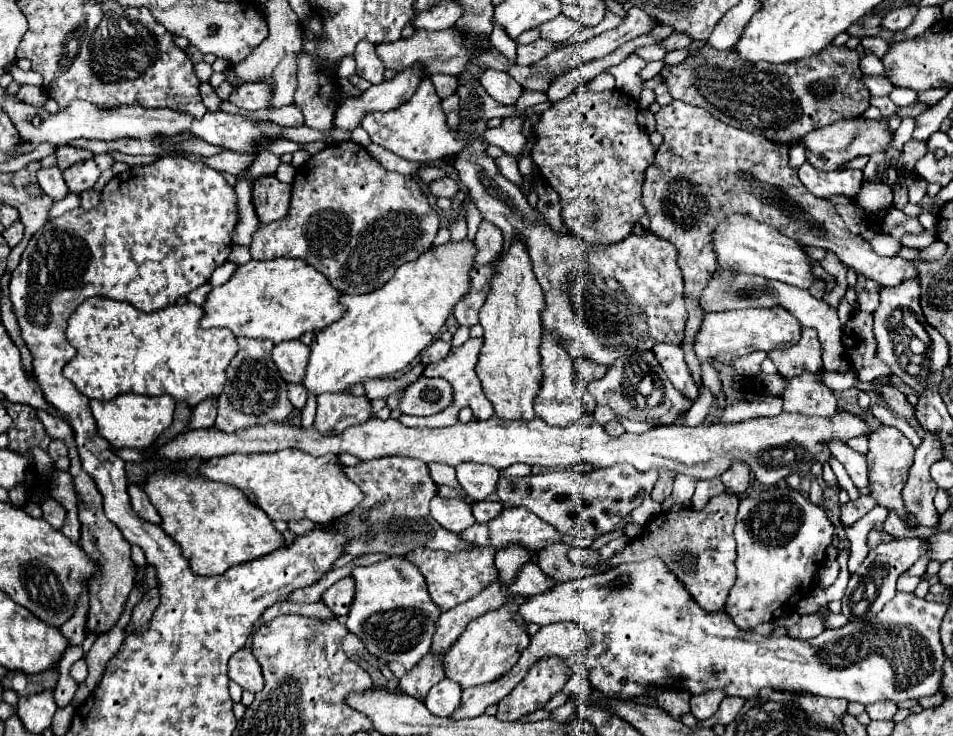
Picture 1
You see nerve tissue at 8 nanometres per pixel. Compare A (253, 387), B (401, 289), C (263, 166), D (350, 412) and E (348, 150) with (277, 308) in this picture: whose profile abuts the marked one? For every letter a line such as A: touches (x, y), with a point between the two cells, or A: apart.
A: touches (257, 338)
B: touches (337, 319)
C: apart
D: apart
E: touches (308, 263)

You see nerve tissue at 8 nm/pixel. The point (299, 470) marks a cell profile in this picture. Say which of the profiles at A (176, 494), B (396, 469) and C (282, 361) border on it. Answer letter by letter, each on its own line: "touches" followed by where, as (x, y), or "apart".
A: touches (241, 490)
B: touches (358, 487)
C: apart

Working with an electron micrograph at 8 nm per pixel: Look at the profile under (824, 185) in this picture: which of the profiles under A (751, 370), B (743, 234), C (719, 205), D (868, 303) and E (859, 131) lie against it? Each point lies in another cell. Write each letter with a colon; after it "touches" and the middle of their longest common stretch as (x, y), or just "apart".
A: apart
B: apart
C: touches (807, 189)
D: apart
E: touches (825, 170)

